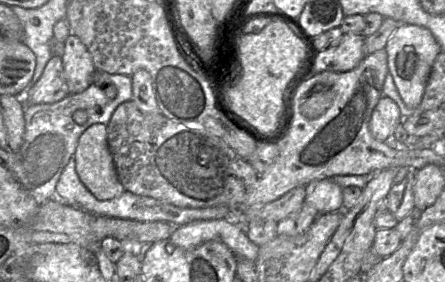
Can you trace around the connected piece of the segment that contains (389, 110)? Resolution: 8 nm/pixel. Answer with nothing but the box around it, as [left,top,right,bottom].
[369,96,402,142]

